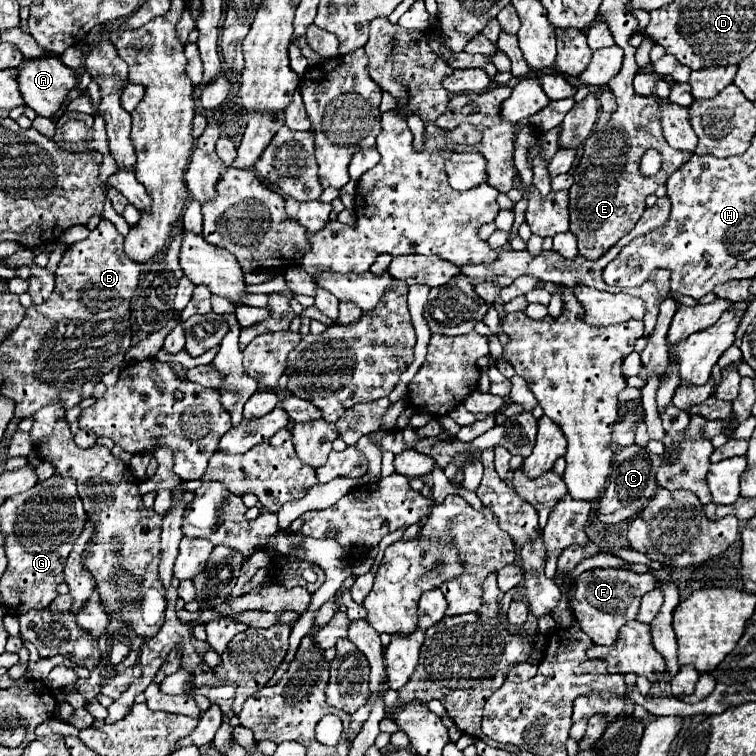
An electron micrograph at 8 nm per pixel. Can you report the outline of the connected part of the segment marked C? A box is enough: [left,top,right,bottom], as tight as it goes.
[597,445,663,523]

